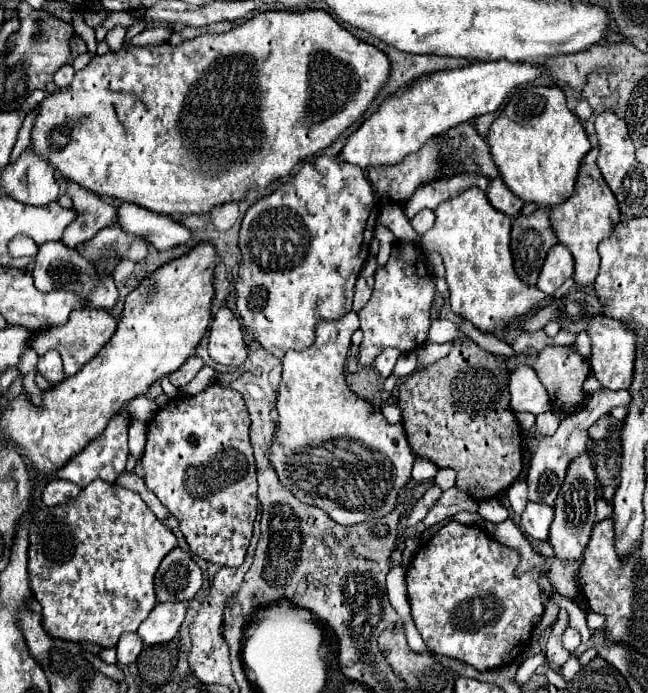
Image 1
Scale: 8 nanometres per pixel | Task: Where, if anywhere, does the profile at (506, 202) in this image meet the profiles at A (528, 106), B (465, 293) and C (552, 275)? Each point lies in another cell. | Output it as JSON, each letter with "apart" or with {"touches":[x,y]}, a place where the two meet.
{"A":{"touches":[510,190]},"B":{"touches":[495,207]},"C":"apart"}

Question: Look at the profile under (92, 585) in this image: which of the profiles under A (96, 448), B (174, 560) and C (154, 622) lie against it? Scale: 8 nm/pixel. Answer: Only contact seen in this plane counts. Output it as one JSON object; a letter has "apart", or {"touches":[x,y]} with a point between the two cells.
{"A":{"touches":[101,480]},"B":{"touches":[156,571]},"C":{"touches":[146,617]}}

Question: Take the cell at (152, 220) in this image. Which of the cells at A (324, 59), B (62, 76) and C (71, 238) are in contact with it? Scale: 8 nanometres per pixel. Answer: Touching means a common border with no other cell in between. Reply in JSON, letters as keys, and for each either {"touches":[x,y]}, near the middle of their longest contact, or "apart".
{"A":{"touches":[145,207]},"B":"apart","C":{"touches":[116,212]}}

